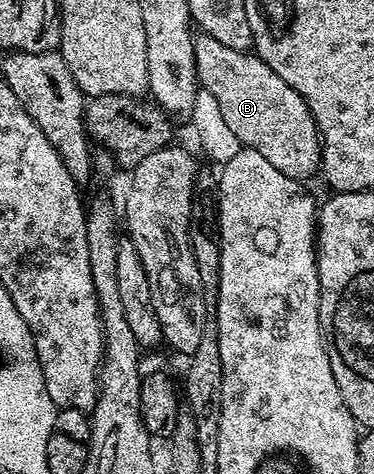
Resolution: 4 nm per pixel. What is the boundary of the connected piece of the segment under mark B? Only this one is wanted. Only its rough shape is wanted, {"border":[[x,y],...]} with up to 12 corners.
{"border":[[203,32],[195,71],[244,147],[318,171],[311,108],[256,53]]}

